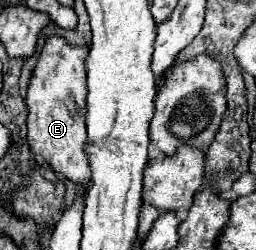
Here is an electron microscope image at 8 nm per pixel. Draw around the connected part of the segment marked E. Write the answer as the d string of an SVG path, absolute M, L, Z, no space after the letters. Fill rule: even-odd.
M60 37L46 41L38 65L34 69L26 105L28 105L28 143L36 163L48 163L60 179L68 179L80 187L90 181L86 161L86 65L88 47L72 47Z

